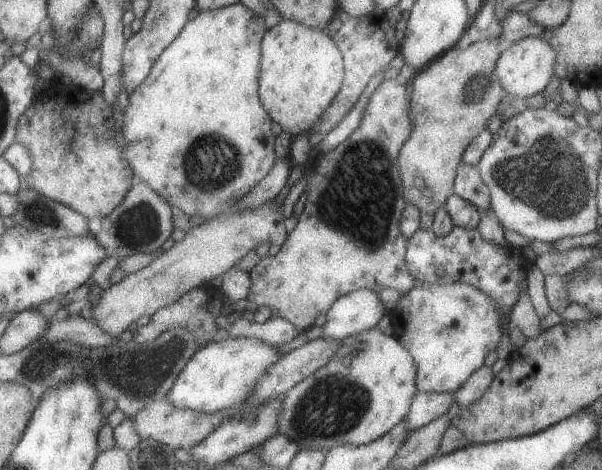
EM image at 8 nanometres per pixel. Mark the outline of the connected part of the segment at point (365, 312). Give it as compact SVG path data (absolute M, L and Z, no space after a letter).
M359 289L349 294L340 296L331 306L328 311L324 313L326 322L322 326L322 338L330 338L340 343L346 336L356 334L356 332L363 332L368 328L375 328L378 321L384 315L384 308L382 302L378 300L376 291L368 289Z

